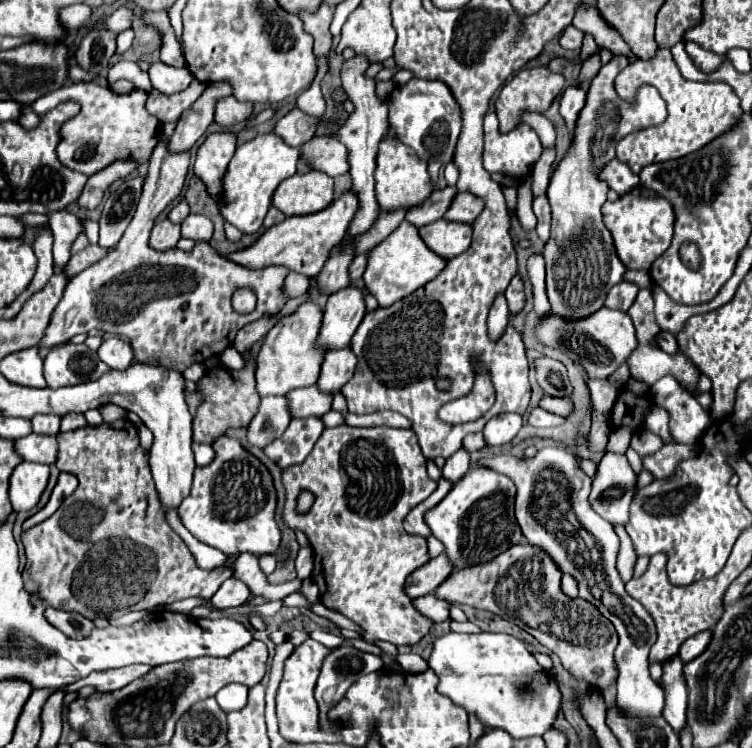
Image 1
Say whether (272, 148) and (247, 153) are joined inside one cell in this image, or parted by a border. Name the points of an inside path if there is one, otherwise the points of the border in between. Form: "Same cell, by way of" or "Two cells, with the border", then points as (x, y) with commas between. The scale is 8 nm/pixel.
Same cell, by way of (258, 146)

